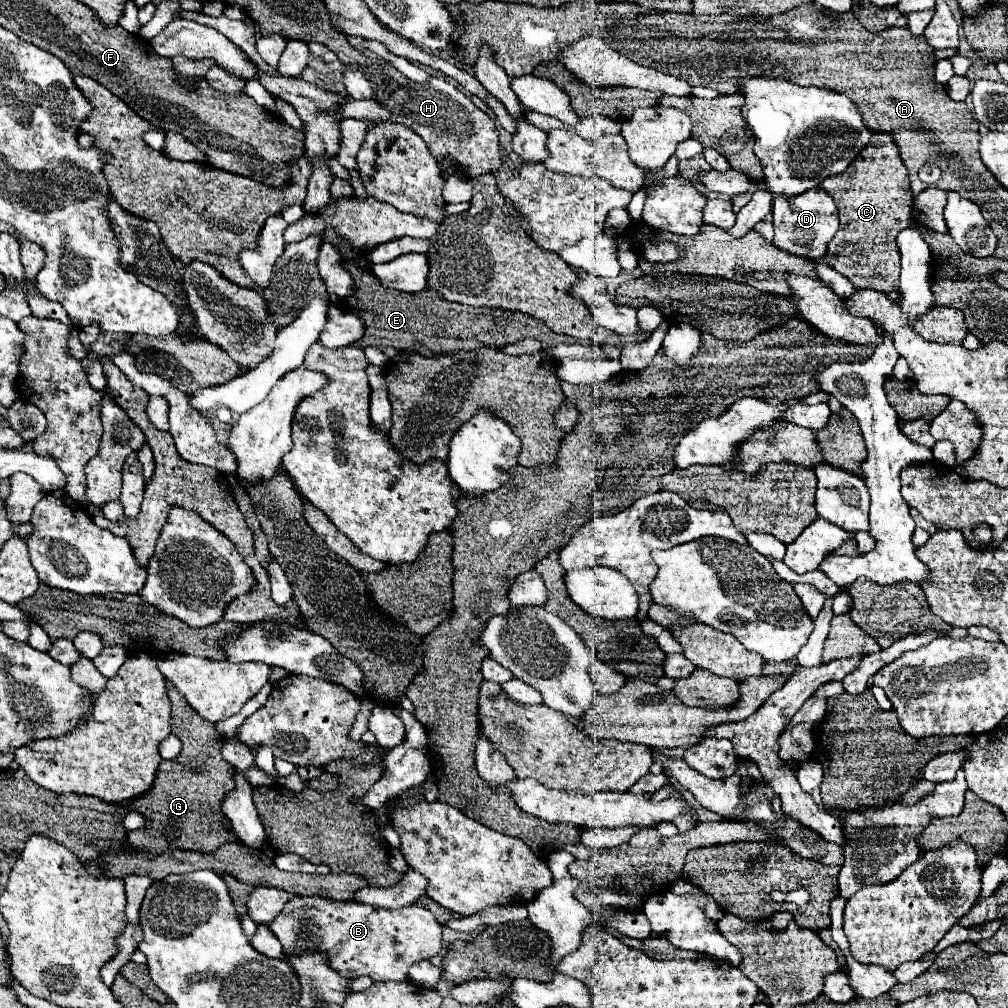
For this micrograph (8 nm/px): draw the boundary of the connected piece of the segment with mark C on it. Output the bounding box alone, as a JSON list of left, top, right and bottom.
[819,132,913,294]

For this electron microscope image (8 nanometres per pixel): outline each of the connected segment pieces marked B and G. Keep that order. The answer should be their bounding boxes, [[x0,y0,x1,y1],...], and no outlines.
[[269,896,441,982],[125,680,237,852]]

